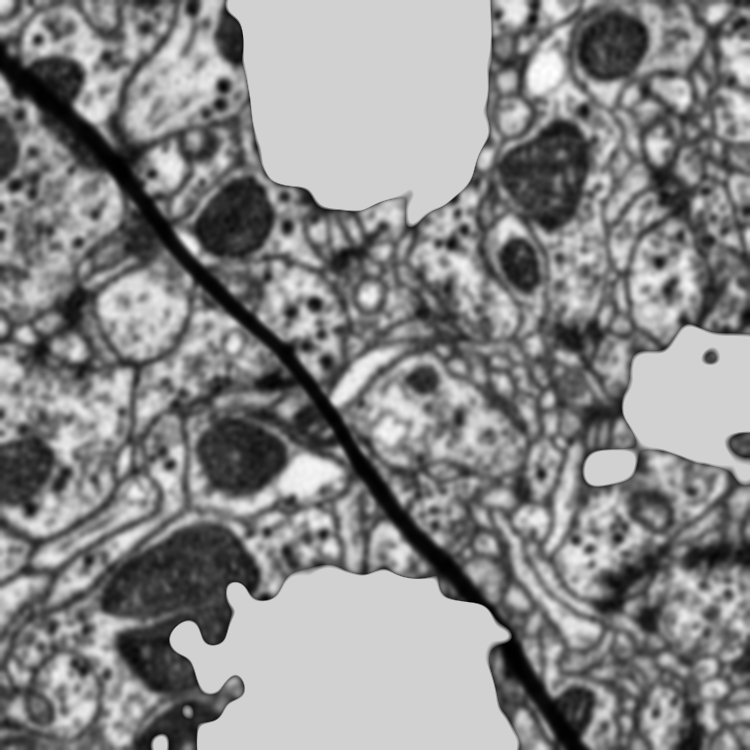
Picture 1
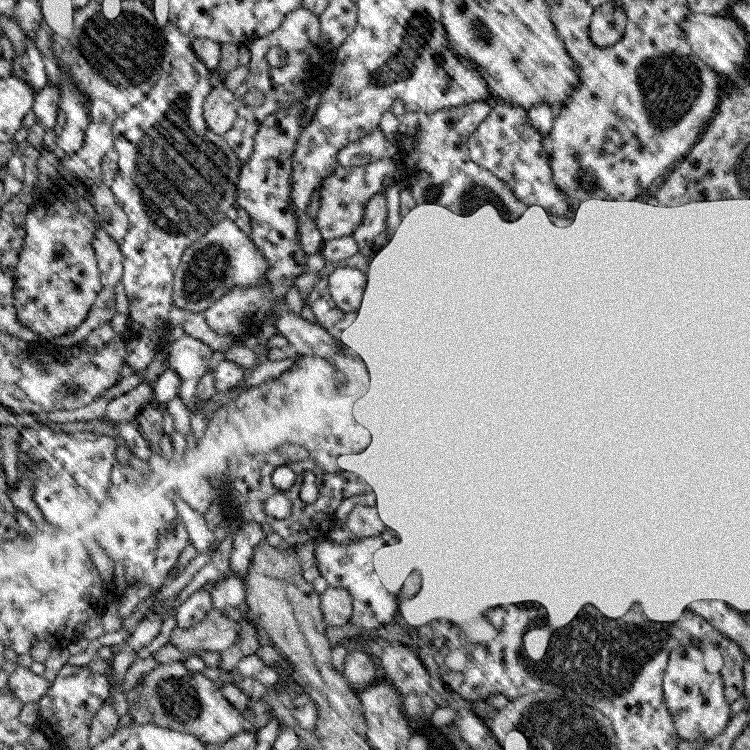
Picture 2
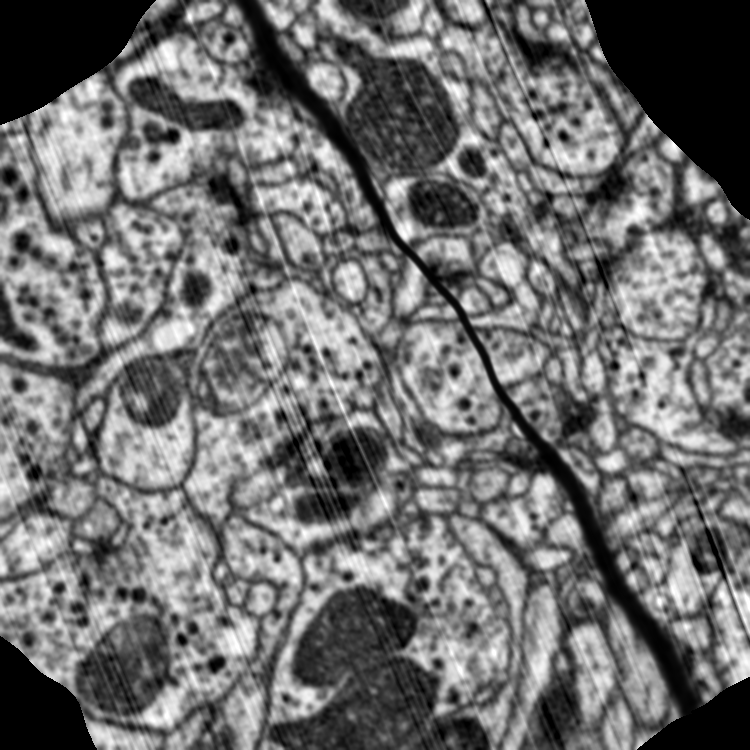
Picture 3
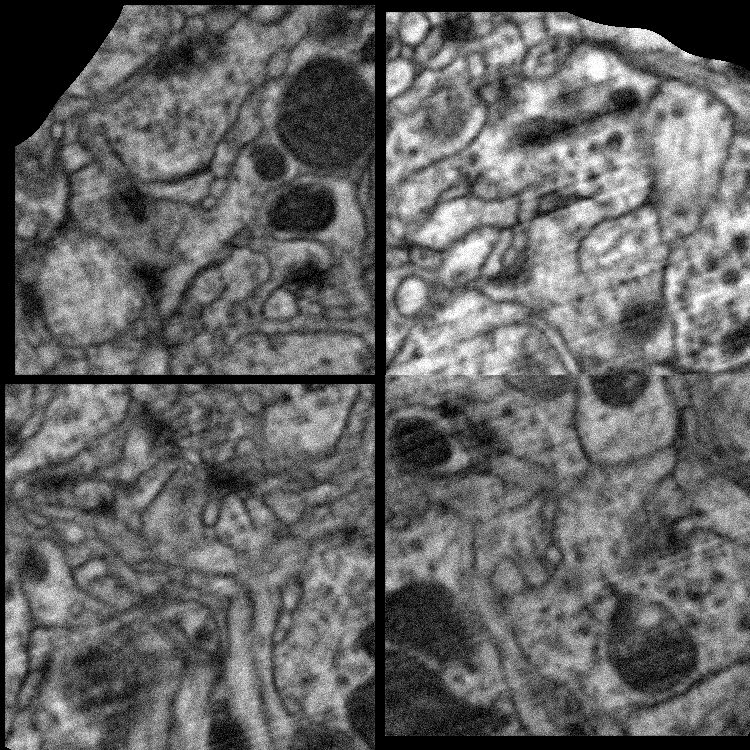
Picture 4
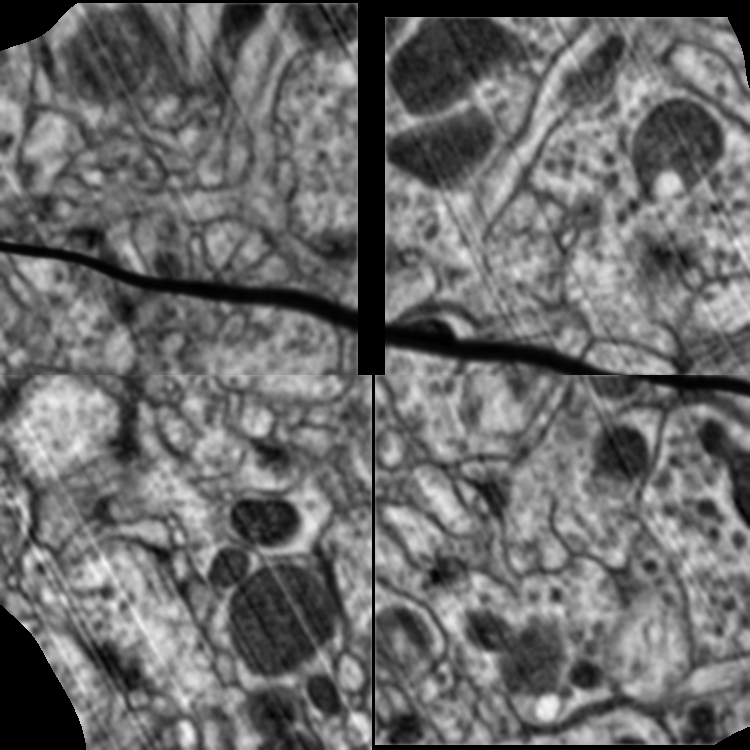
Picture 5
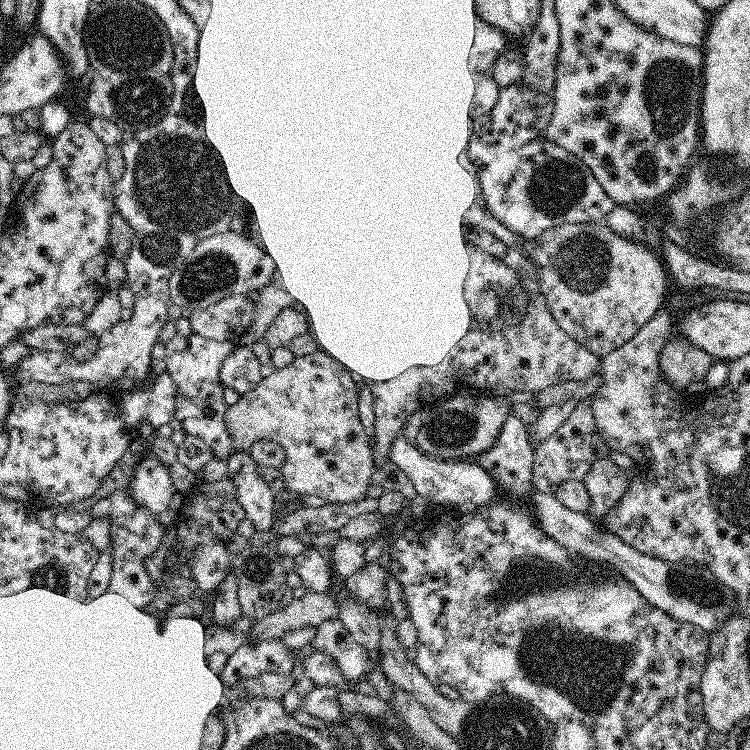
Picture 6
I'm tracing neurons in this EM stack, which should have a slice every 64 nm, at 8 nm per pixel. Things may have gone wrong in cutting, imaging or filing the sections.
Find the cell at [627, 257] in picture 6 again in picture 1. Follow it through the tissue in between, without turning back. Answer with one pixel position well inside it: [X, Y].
[143, 312]

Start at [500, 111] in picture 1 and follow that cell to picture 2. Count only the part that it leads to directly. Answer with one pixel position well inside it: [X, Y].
[220, 111]

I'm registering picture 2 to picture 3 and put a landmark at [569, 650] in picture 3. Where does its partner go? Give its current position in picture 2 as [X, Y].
[397, 706]

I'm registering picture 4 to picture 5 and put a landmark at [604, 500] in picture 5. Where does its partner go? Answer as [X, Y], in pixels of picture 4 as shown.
[628, 273]

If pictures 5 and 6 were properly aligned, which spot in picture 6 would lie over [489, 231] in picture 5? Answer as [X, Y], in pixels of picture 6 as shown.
[550, 496]

